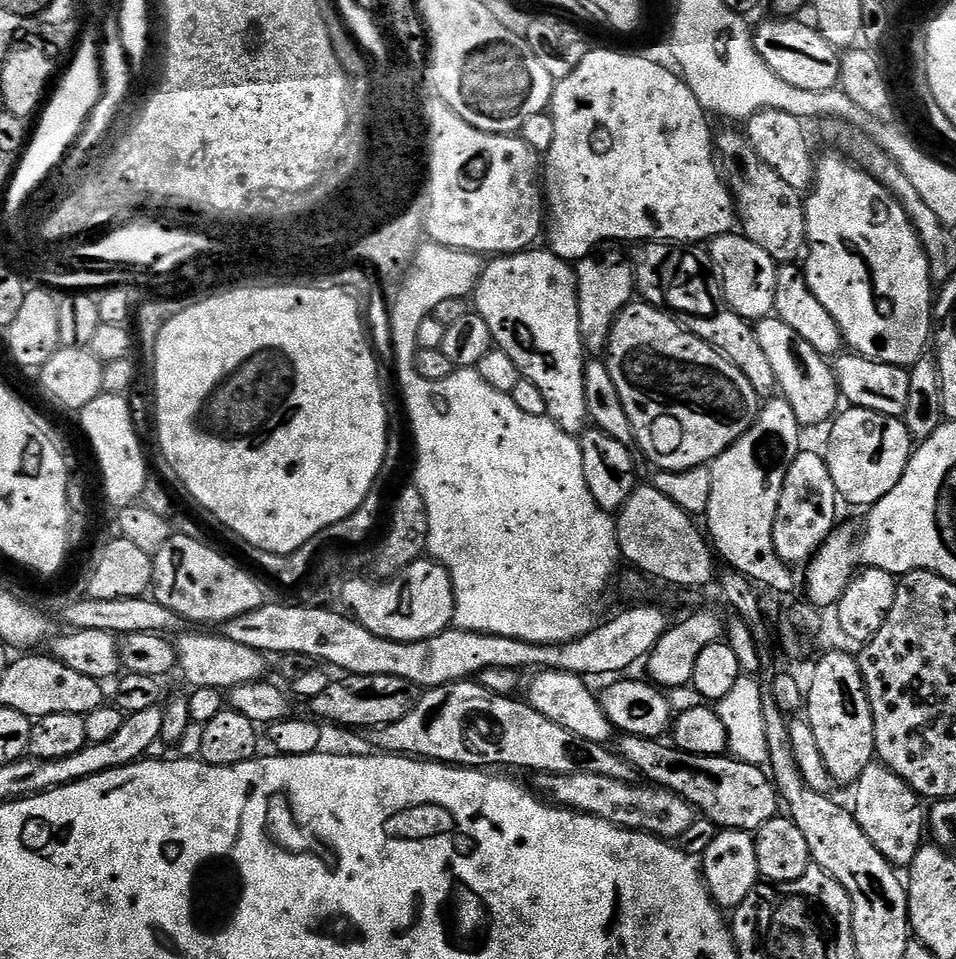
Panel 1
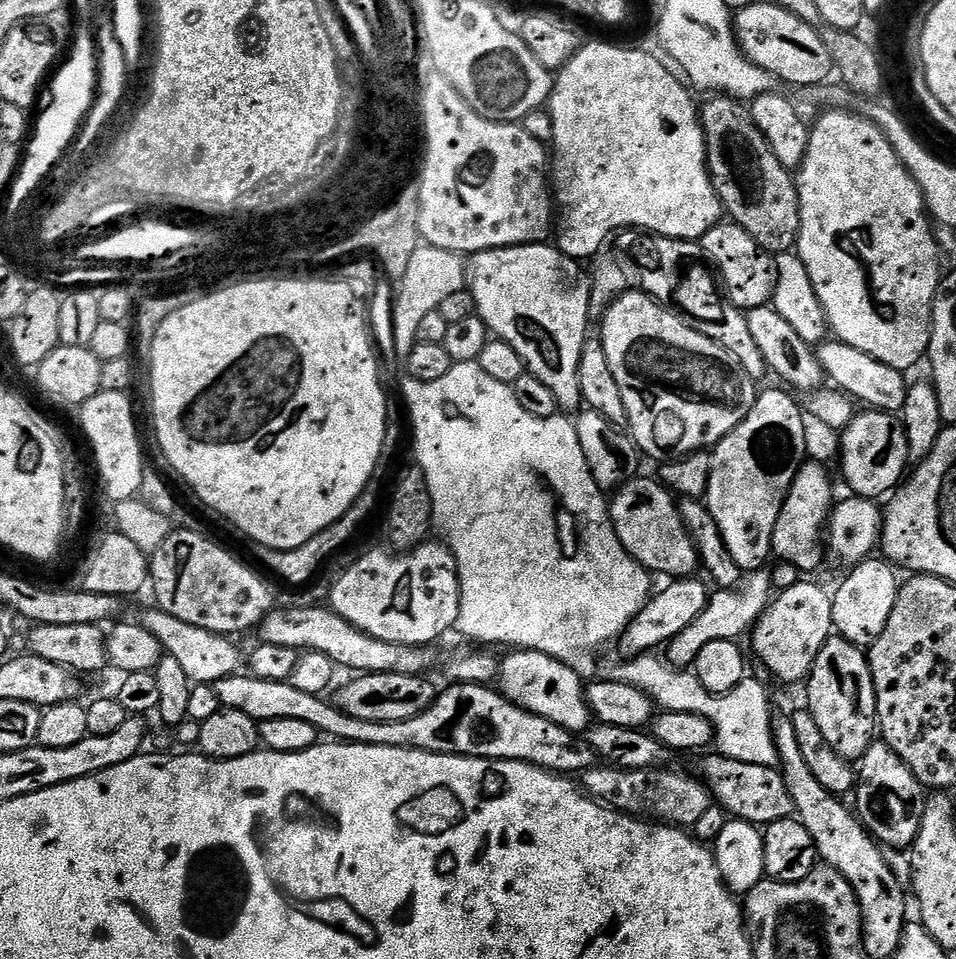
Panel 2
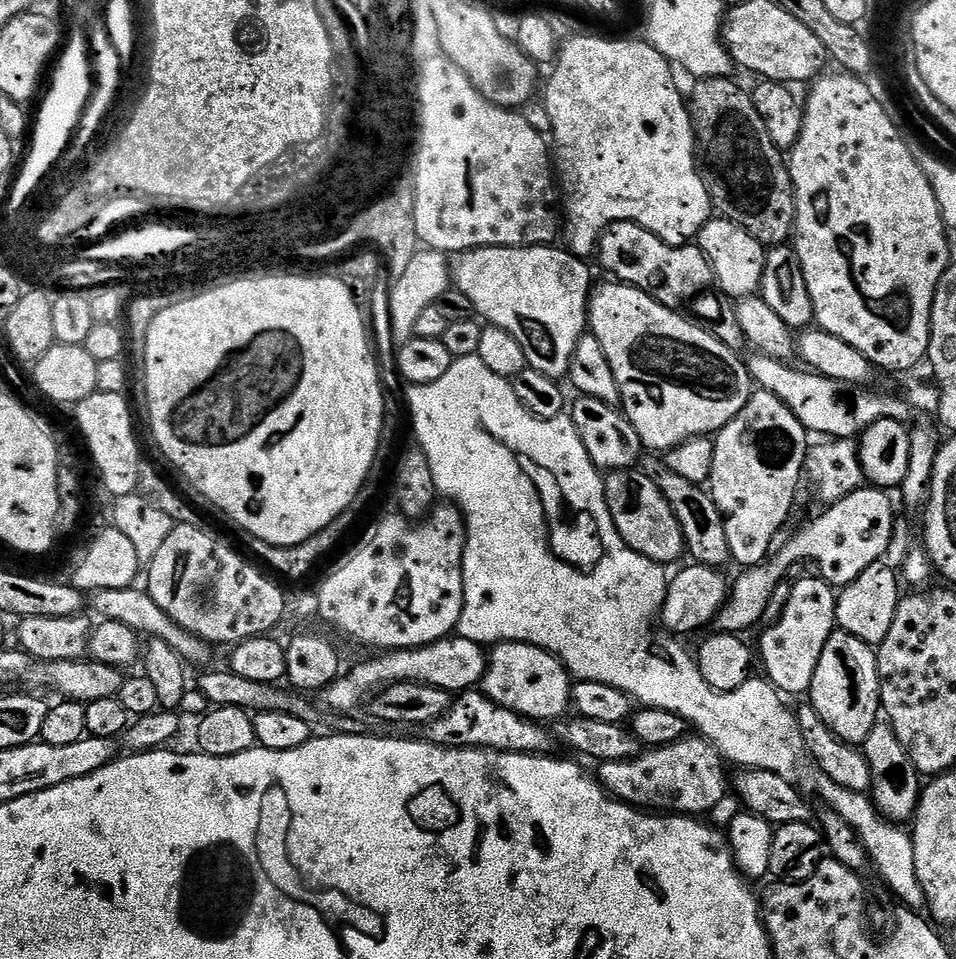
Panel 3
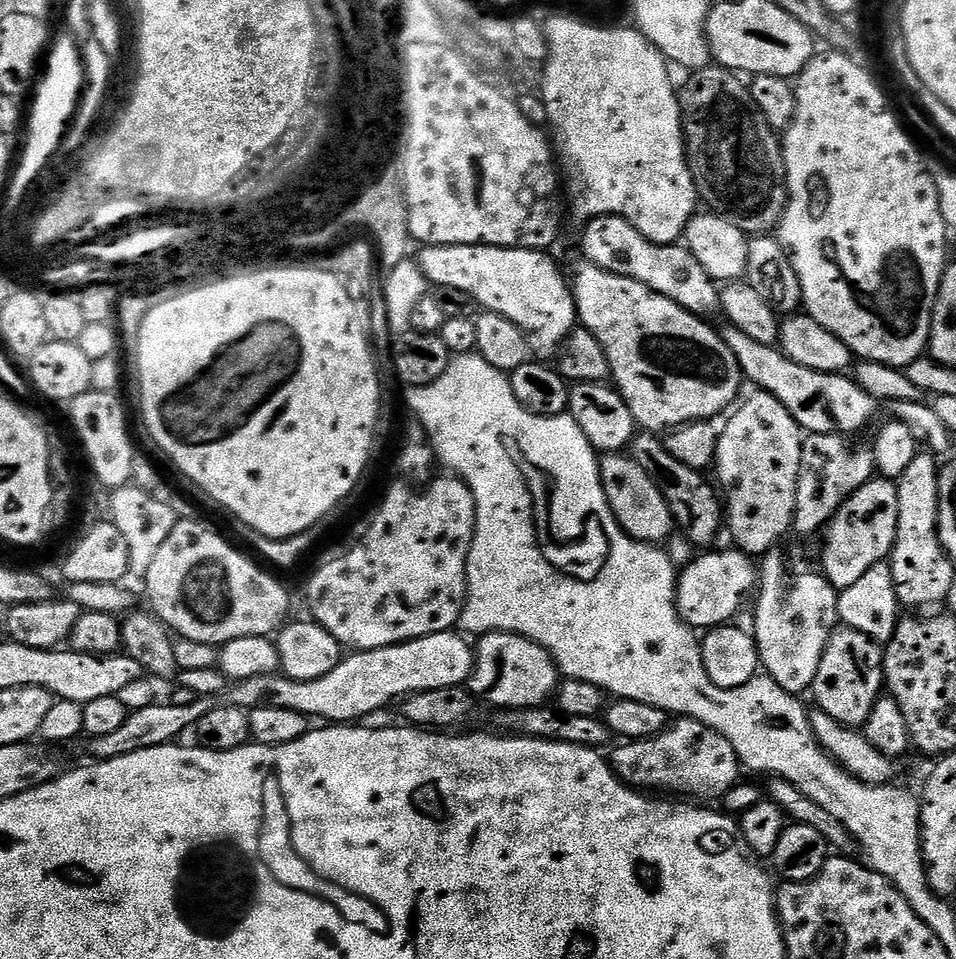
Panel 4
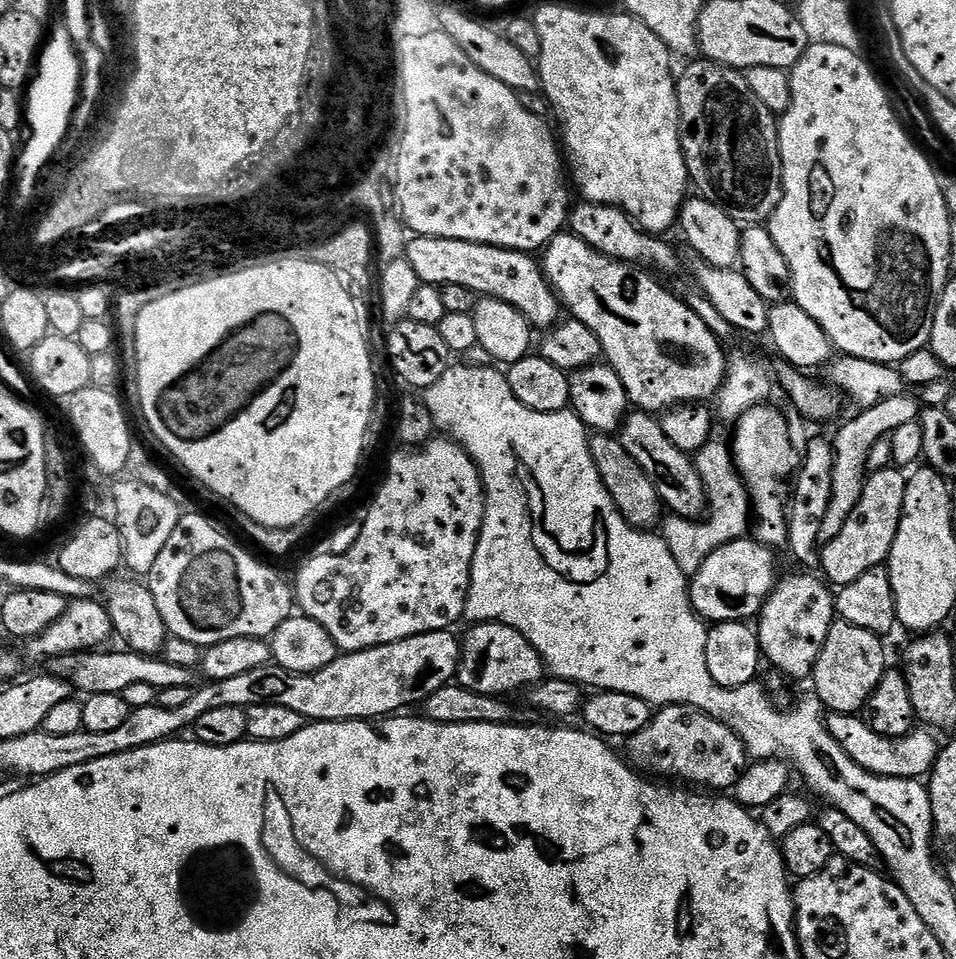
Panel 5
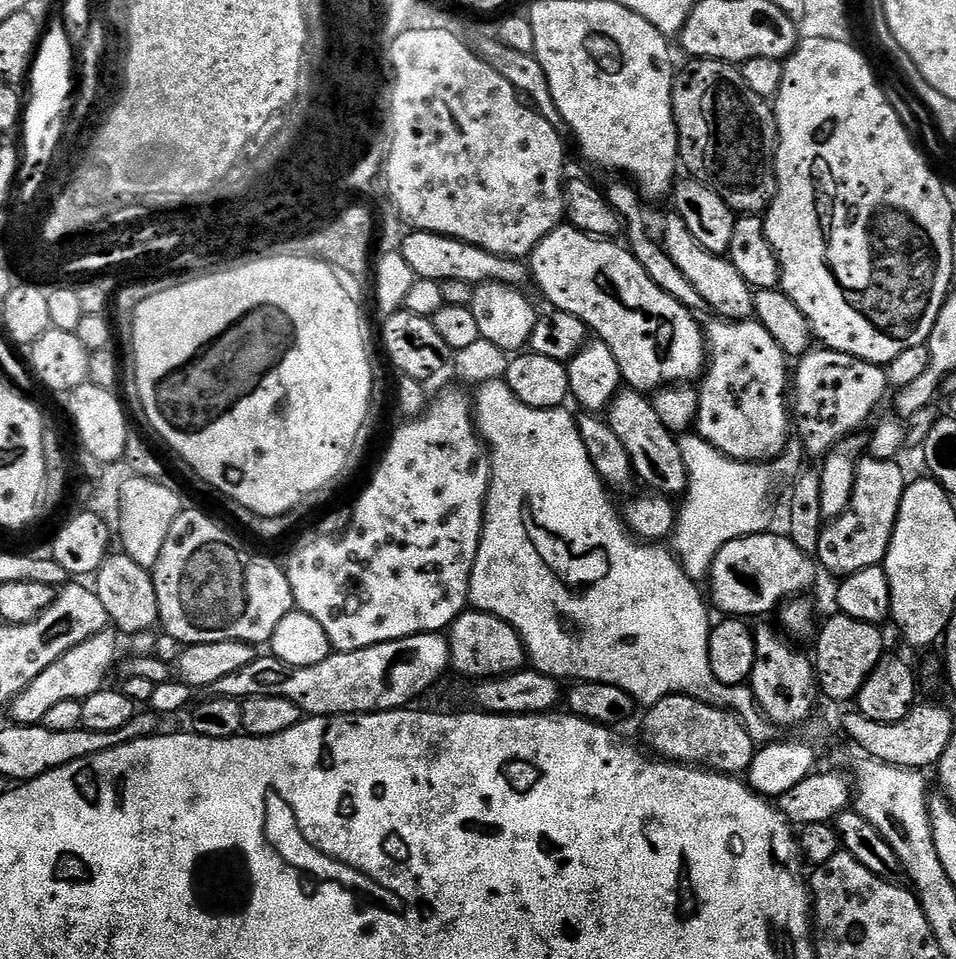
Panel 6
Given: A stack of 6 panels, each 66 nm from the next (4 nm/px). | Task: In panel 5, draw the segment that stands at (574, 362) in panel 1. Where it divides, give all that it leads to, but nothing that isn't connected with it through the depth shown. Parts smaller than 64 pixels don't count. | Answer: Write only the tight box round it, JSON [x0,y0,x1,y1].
[406,236,562,330]

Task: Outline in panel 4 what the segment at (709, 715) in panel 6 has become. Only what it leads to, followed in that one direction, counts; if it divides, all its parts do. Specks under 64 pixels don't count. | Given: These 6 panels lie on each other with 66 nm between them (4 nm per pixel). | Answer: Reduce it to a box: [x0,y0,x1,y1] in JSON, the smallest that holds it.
[610,716,742,798]

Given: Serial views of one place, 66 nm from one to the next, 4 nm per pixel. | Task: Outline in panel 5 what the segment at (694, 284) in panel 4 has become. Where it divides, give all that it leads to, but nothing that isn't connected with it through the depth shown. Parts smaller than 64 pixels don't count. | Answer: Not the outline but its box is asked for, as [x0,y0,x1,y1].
[570,202,680,273]

